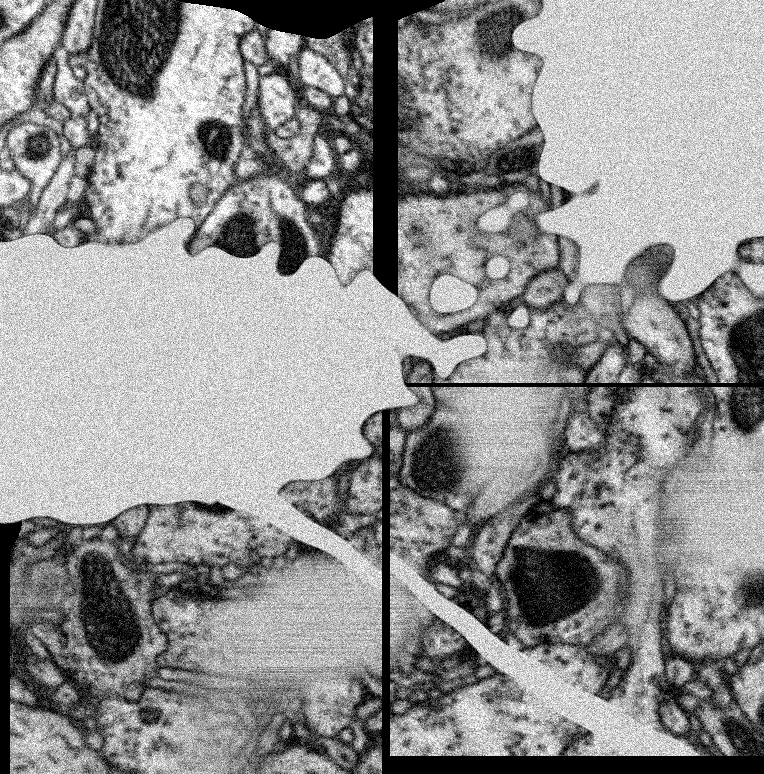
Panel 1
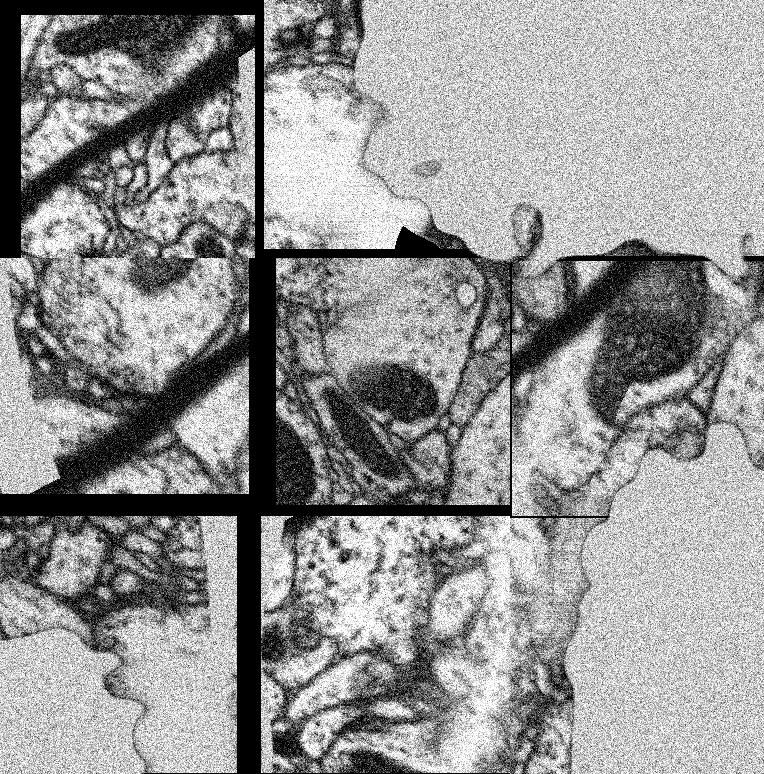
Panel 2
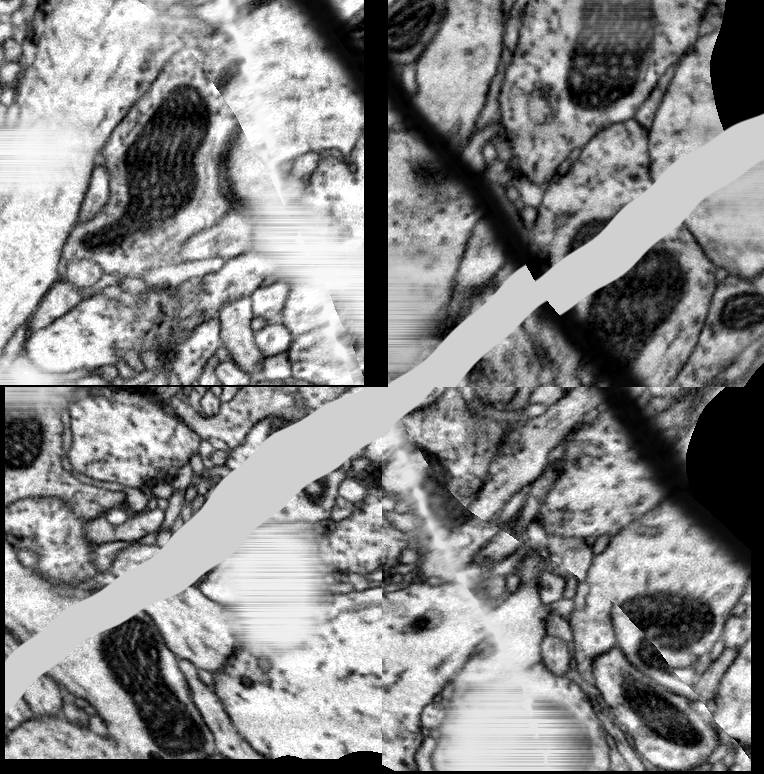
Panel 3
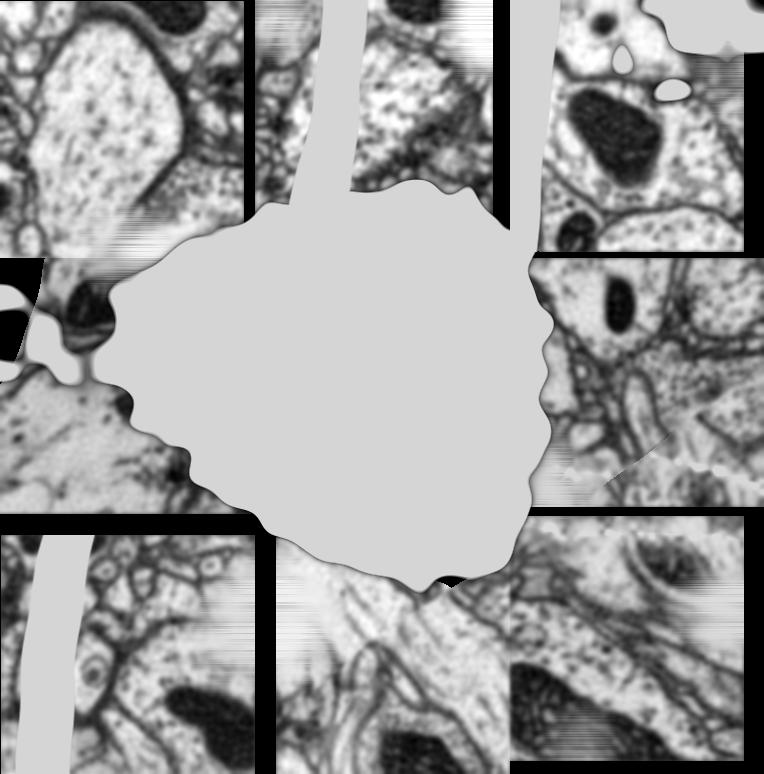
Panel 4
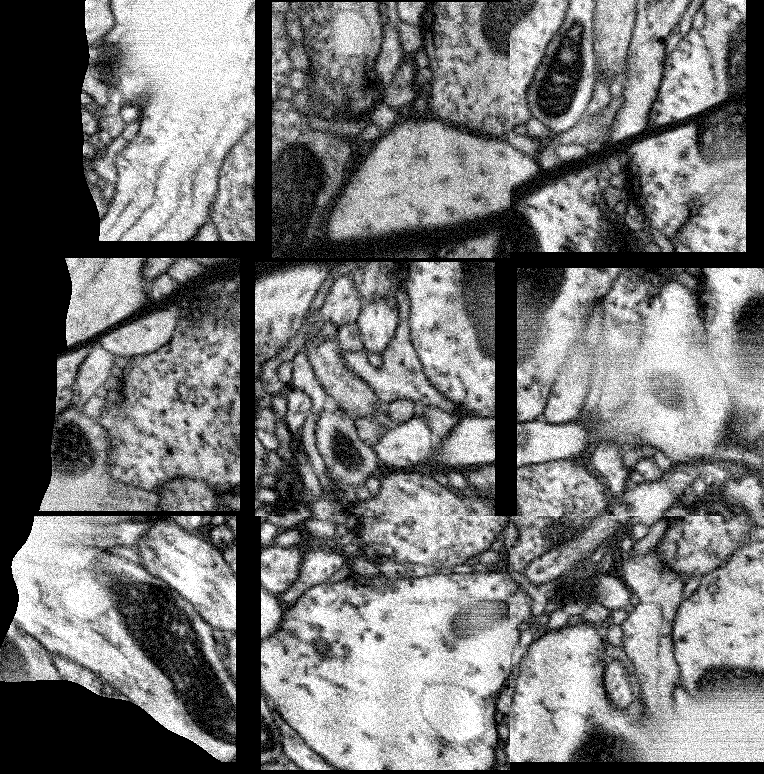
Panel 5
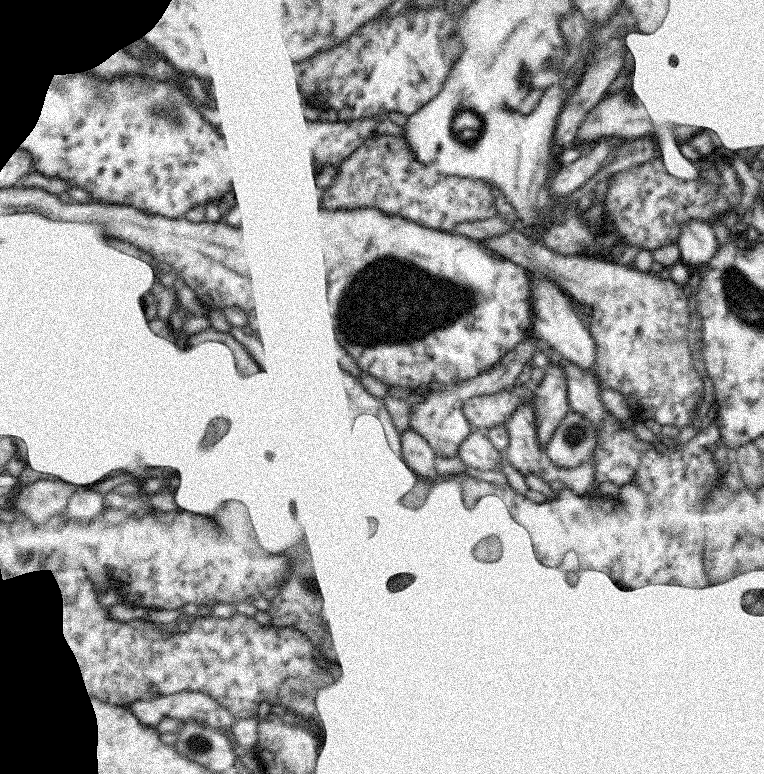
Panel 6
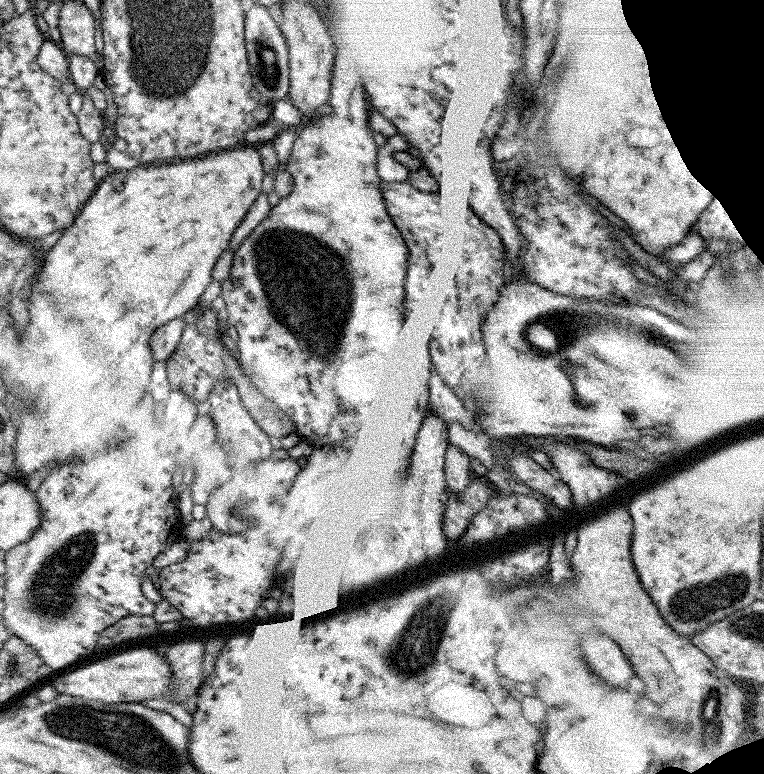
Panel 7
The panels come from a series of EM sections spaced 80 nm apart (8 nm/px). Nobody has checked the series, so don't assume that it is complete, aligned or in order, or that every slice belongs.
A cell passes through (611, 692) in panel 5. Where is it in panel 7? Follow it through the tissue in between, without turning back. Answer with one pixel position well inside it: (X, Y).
(604, 656)

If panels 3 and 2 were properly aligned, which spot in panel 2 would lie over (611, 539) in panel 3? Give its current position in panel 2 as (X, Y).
(337, 311)

